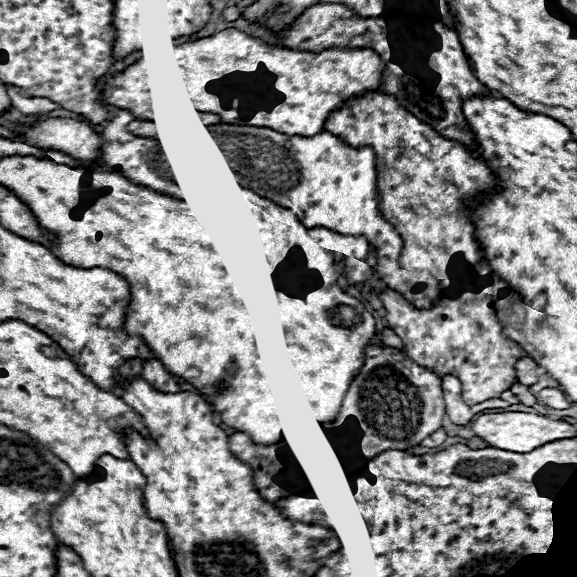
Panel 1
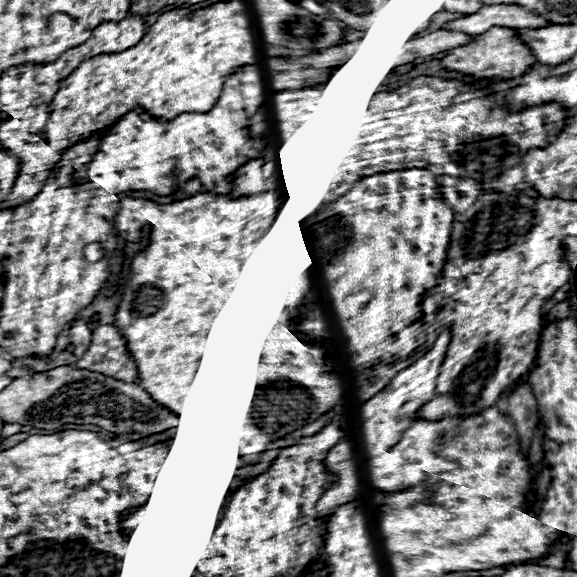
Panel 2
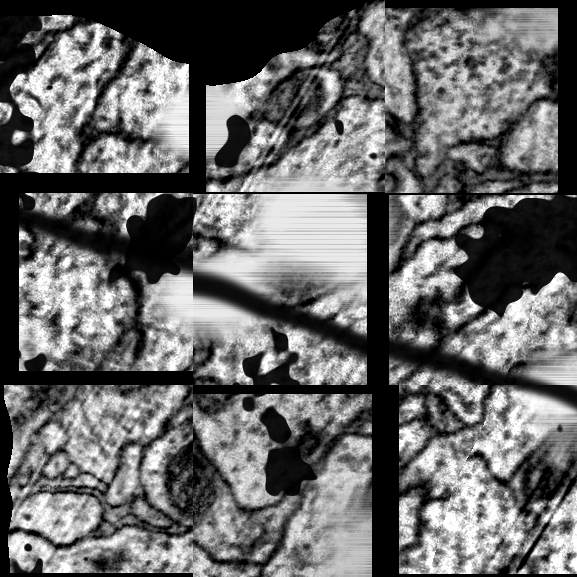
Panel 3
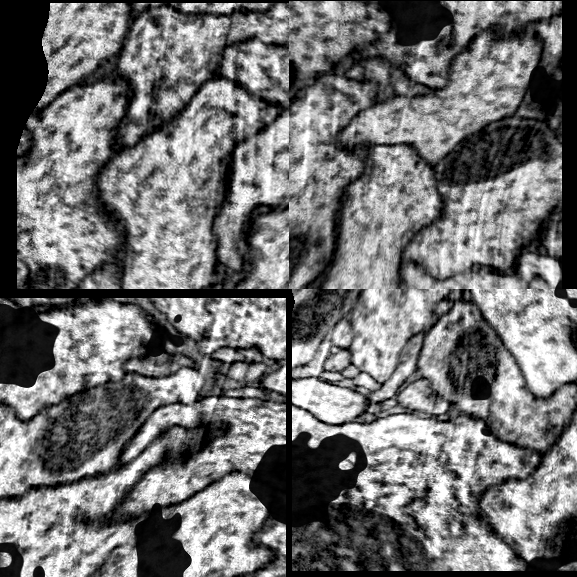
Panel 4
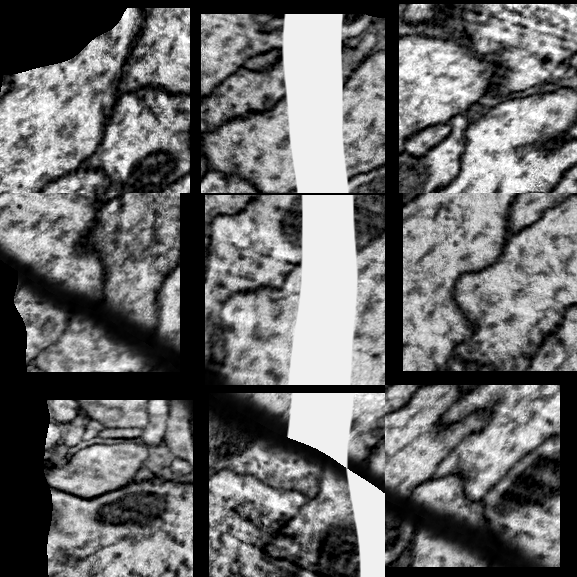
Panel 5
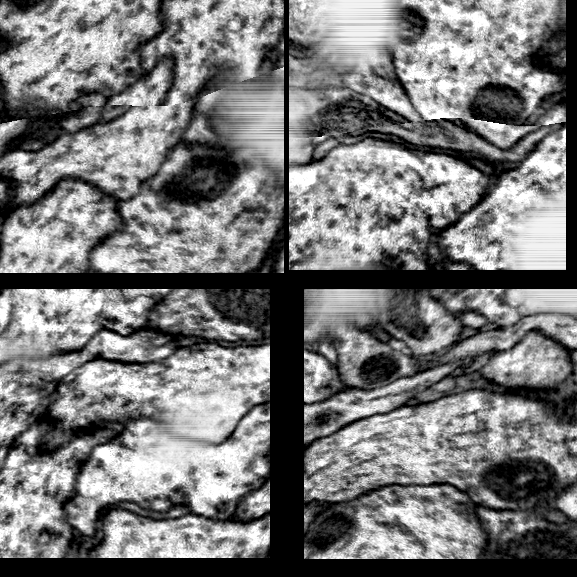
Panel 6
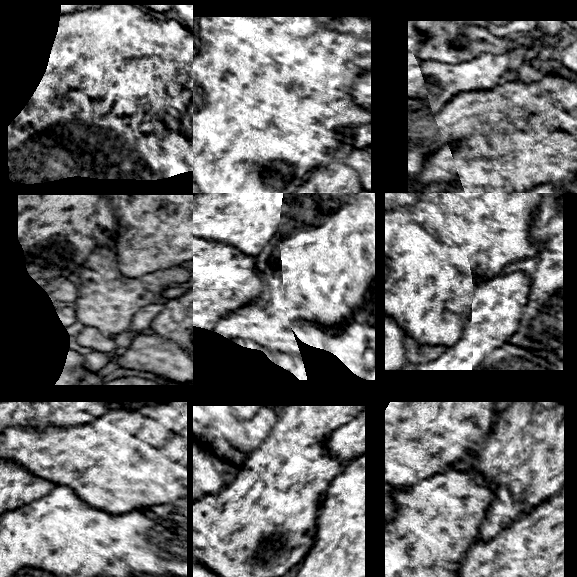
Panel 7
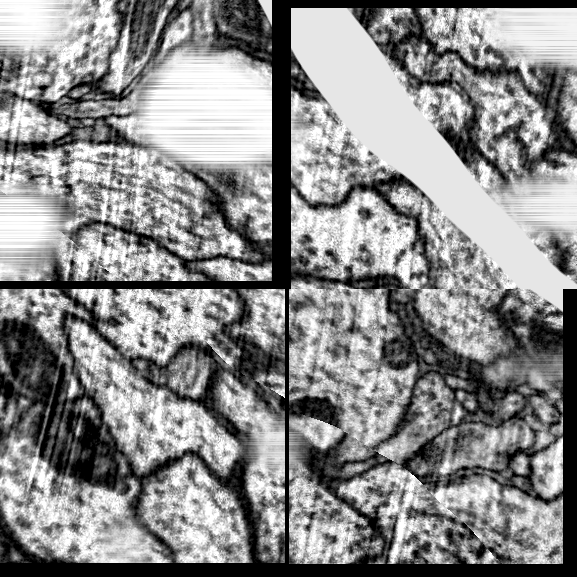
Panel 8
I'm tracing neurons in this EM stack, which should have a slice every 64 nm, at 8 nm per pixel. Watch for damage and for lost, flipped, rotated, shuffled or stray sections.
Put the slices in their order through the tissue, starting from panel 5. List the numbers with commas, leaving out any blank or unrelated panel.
5, 1, 3, 4, 7, 8, 6, 2

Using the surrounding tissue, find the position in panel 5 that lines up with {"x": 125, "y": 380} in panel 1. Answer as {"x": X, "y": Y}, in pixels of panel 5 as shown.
{"x": 438, "y": 392}

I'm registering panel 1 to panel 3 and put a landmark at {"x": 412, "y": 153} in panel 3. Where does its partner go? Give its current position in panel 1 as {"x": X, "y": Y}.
{"x": 107, "y": 100}

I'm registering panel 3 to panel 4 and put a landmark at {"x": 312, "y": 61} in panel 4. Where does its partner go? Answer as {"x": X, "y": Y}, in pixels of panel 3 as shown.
{"x": 329, "y": 428}

